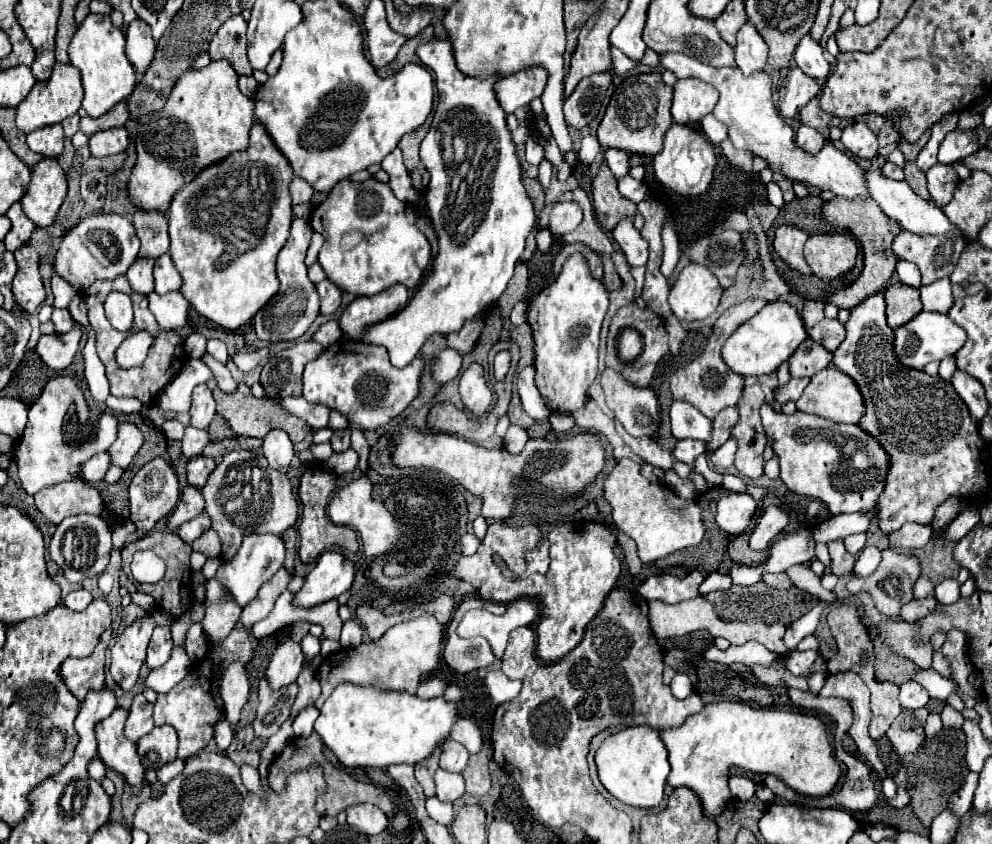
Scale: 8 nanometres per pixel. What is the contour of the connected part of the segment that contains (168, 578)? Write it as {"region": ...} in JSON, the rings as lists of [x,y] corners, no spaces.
{"region":[[[165,530],[165,532],[151,532],[151,534],[147,534],[147,536],[143,536],[143,538],[131,542],[131,544],[125,546],[123,552],[121,552],[121,556],[123,556],[123,570],[127,572],[129,578],[133,578],[133,576],[131,576],[131,570],[129,570],[129,564],[131,564],[131,558],[133,558],[133,554],[135,554],[137,550],[153,550],[153,552],[155,552],[157,556],[161,556],[161,558],[165,560],[165,564],[167,564],[167,572],[165,572],[163,580],[159,580],[159,582],[155,582],[155,584],[141,584],[141,582],[133,580],[133,584],[137,586],[137,590],[151,594],[151,596],[155,598],[155,606],[159,606],[161,610],[169,612],[171,616],[181,616],[181,614],[185,614],[185,612],[191,608],[191,604],[193,604],[191,566],[189,566],[189,556],[191,556],[191,552],[193,552],[191,546],[185,544],[185,542],[181,542],[181,538],[179,538],[175,532],[169,532],[169,530]]]}

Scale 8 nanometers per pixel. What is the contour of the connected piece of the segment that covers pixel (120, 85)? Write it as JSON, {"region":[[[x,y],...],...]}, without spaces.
{"region":[[[89,12],[87,18],[77,26],[71,44],[69,44],[69,60],[75,68],[81,70],[83,76],[83,108],[89,116],[97,118],[111,110],[117,102],[125,100],[137,80],[137,72],[133,64],[125,56],[125,34],[111,22],[111,16],[105,14],[93,14]]]}

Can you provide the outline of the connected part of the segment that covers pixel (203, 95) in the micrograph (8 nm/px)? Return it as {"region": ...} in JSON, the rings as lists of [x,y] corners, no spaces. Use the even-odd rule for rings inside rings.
{"region":[[[227,60],[211,62],[207,68],[201,70],[187,70],[175,82],[165,106],[137,120],[137,130],[133,136],[137,148],[137,162],[127,182],[131,202],[145,212],[157,210],[167,214],[173,196],[185,186],[185,182],[195,180],[195,176],[201,170],[205,170],[205,166],[217,164],[227,156],[231,156],[233,152],[249,148],[249,130],[253,124],[255,124],[255,100],[241,94],[237,86],[237,72]]]}

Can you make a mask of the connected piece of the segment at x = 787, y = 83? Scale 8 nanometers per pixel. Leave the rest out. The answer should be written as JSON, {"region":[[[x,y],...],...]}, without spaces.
{"region":[[[799,68],[791,70],[779,90],[779,114],[783,118],[793,118],[801,108],[821,92],[817,80],[807,78]]]}

